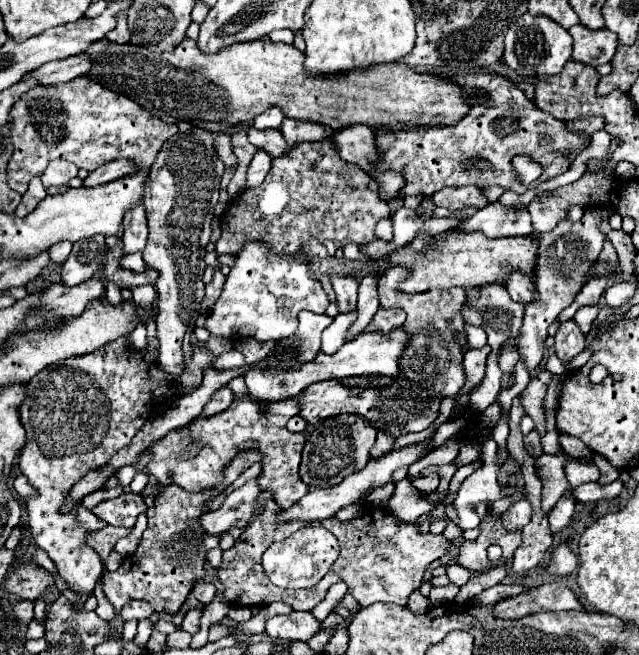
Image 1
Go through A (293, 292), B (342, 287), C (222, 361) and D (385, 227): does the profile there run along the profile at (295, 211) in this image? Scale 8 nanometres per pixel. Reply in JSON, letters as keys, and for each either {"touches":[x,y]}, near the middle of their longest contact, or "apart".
{"A":{"touches":[267,247]},"B":"apart","C":"apart","D":{"touches":[376,223]}}

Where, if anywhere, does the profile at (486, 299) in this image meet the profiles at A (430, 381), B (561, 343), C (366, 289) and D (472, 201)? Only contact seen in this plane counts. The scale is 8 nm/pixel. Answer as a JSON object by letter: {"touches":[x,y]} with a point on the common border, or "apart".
{"A":{"touches":[461,312]},"B":"apart","C":"apart","D":"apart"}

